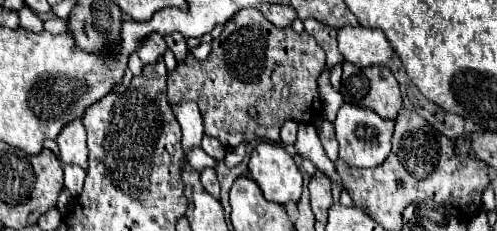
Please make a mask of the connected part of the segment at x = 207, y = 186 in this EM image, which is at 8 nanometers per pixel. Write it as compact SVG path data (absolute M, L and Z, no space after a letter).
M203 169L201 171L201 185L205 191L209 191L209 195L213 195L215 199L219 199L219 181L217 181L217 175L213 169Z

